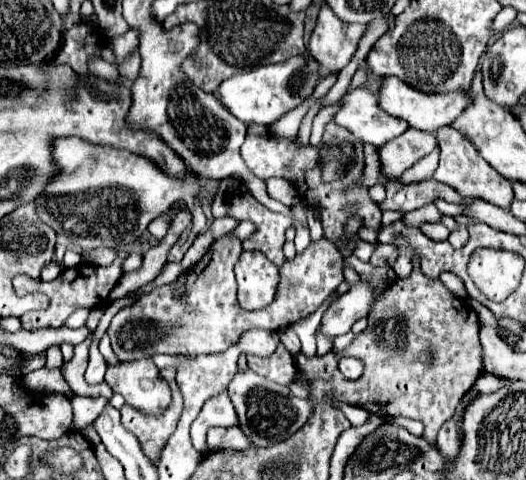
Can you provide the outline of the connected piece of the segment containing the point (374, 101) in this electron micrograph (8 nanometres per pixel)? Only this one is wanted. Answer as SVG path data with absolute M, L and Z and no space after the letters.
M356 88L350 92L344 98L342 110L334 116L334 122L348 128L358 140L374 146L382 146L410 128L402 118L394 118L384 110L378 110L378 92L368 88Z

